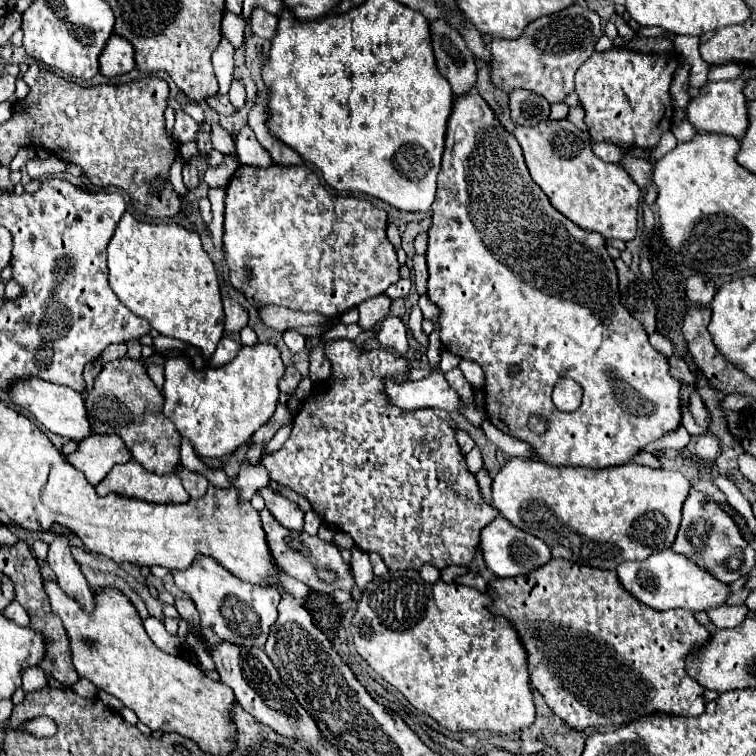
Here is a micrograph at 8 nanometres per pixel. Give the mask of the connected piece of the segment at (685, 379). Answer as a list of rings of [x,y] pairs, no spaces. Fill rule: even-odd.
[[[673,354],[669,358],[669,370],[671,370],[671,376],[677,378],[681,384],[693,384],[695,382],[695,376],[689,372],[687,364],[677,354]]]

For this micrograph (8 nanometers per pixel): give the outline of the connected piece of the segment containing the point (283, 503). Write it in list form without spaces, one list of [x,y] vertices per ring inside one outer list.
[[[269,486],[261,488],[257,494],[265,500],[267,510],[275,516],[275,520],[281,526],[285,526],[287,530],[295,530],[295,532],[303,530],[303,510],[295,502],[287,500],[285,496],[281,496],[277,490]]]

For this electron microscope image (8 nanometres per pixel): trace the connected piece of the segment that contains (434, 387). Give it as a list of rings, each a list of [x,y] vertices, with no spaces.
[[[433,370],[417,382],[399,382],[393,378],[383,380],[383,386],[391,404],[399,408],[443,408],[445,412],[457,412],[461,406],[457,392],[449,390],[449,384],[441,370]]]

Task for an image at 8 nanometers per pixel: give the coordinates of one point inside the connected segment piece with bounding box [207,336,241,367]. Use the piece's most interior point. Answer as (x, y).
(225, 352)

